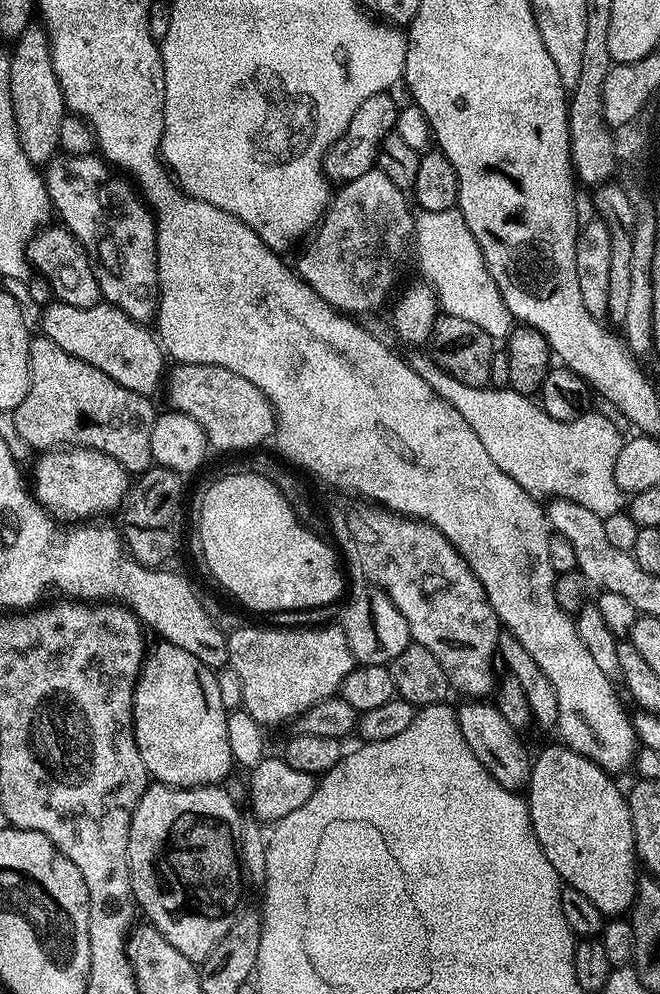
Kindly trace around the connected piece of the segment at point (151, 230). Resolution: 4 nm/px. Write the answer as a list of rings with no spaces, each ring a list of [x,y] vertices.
[[[95,155],[73,156],[67,163],[65,168],[56,168],[46,176],[55,215],[64,219],[61,220],[63,227],[75,236],[98,265],[96,277],[100,279],[101,297],[122,309],[130,319],[145,326],[151,325],[151,320],[153,323],[157,319],[160,298],[156,223],[152,214],[133,189],[128,189],[119,180],[121,177],[109,171]]]

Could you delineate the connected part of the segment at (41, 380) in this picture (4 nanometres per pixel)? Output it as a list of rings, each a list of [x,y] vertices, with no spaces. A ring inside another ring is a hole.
[[[36,334],[28,342],[28,393],[14,409],[14,432],[29,449],[79,446],[102,450],[130,474],[139,474],[154,464],[150,434],[158,412],[148,400],[151,399],[145,393],[126,390],[114,378],[102,374],[98,366],[66,354],[50,338]]]

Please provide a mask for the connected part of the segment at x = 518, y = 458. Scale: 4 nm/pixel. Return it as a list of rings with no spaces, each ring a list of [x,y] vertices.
[[[431,355],[411,361],[421,378],[478,434],[486,454],[494,458],[502,470],[518,486],[537,498],[569,500],[586,506],[601,518],[621,511],[626,504],[626,493],[616,481],[616,463],[622,435],[612,420],[604,416],[580,414],[570,420],[559,420],[544,411],[532,396],[524,396],[511,388],[475,388],[458,382],[449,372],[443,372]]]

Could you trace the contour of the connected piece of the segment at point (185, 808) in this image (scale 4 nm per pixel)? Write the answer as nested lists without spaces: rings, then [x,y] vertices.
[[[159,782],[149,783],[148,789],[142,794],[138,806],[132,815],[130,822],[130,838],[128,839],[128,869],[132,879],[132,896],[135,898],[139,911],[148,915],[147,923],[156,928],[182,954],[193,962],[203,962],[214,950],[214,946],[230,930],[232,921],[237,915],[236,907],[240,904],[240,835],[244,828],[240,825],[240,812],[236,804],[223,792],[220,786],[205,786],[202,788],[174,788]]]

